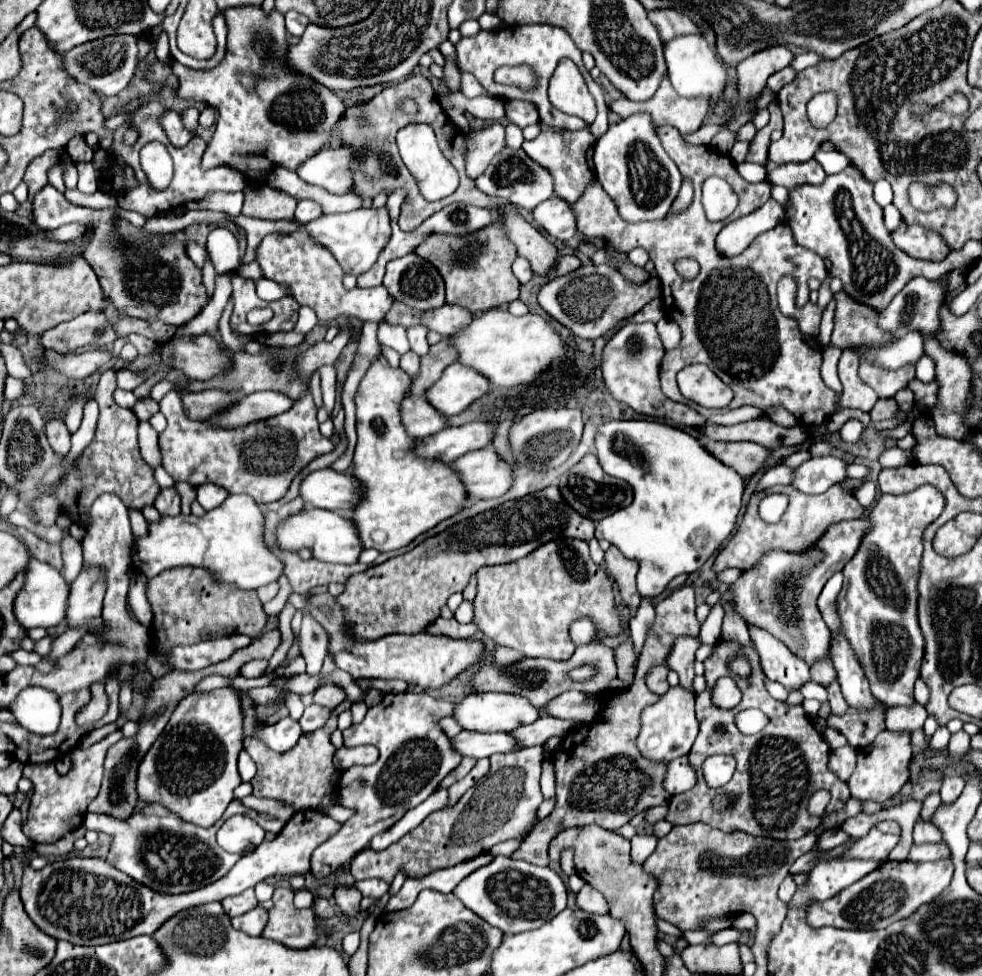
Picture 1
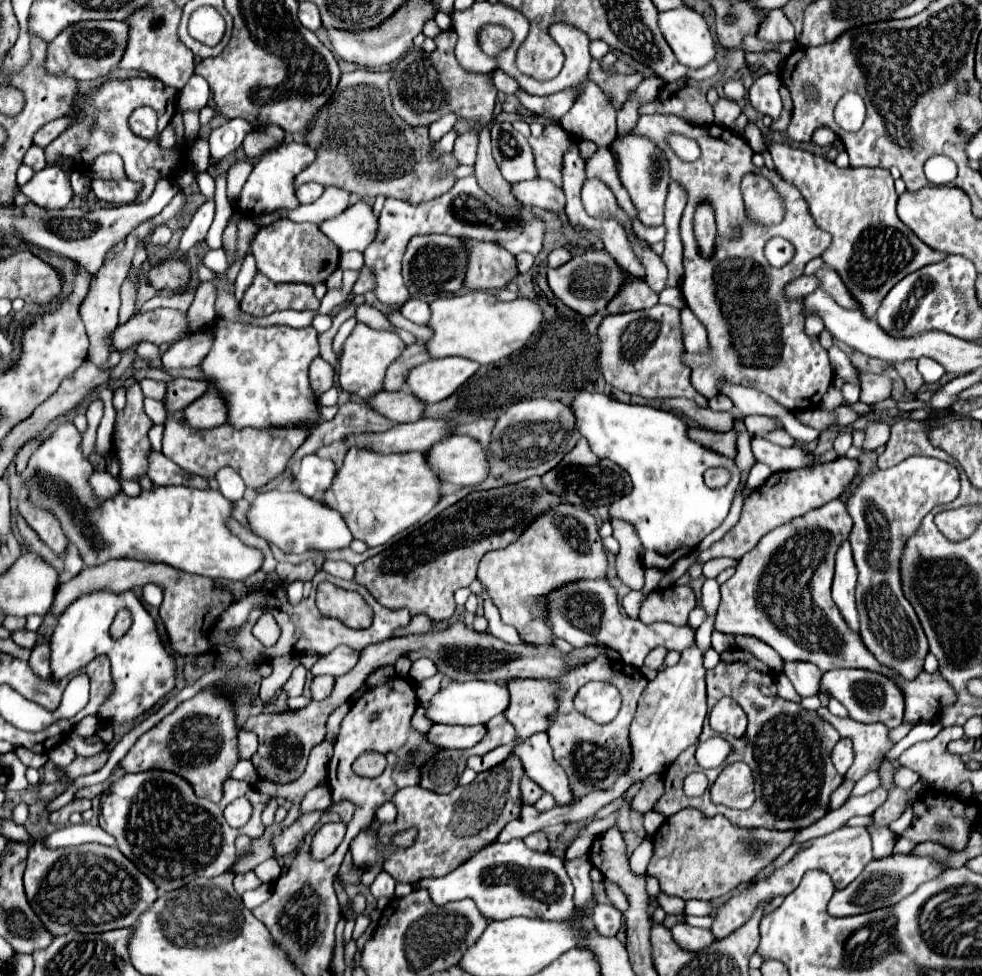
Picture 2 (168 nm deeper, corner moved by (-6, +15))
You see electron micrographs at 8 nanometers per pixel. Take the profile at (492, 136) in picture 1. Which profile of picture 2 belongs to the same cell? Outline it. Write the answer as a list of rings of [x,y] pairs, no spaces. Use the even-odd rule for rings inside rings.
[[[466,132],[466,134],[458,136],[452,154],[458,164],[474,166],[474,162],[476,162],[476,132]]]

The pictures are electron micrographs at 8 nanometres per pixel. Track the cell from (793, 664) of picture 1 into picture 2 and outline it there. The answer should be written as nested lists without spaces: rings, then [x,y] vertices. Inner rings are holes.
[[[786,662],[784,674],[790,678],[792,686],[796,688],[796,692],[802,698],[818,694],[822,672],[814,664],[808,664],[808,662]]]

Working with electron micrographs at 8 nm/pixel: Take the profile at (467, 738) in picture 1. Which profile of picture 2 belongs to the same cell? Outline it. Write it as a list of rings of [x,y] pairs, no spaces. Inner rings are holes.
[[[436,724],[428,730],[428,742],[438,748],[466,750],[484,738],[484,724],[478,726],[442,726]]]

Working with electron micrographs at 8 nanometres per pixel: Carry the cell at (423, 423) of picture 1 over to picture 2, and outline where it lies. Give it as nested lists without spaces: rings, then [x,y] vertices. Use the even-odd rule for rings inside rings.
[[[382,390],[362,402],[396,424],[414,422],[420,418],[420,412],[424,410],[424,404],[420,404],[420,400],[416,400],[408,390],[398,390],[398,392]]]

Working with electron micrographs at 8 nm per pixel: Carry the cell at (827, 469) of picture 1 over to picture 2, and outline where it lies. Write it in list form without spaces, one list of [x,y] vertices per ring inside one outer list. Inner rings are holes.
[[[752,438],[750,444],[752,444],[752,452],[754,452],[756,460],[770,466],[772,472],[806,468],[808,464],[804,464],[804,460],[808,460],[808,456],[814,456],[808,450],[802,450],[796,446],[782,448],[782,446],[776,446],[764,438]]]

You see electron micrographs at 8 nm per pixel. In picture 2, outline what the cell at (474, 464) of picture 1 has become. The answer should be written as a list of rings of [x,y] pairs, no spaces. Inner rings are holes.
[[[448,436],[424,452],[424,458],[444,484],[470,486],[488,474],[486,452],[470,436]]]

